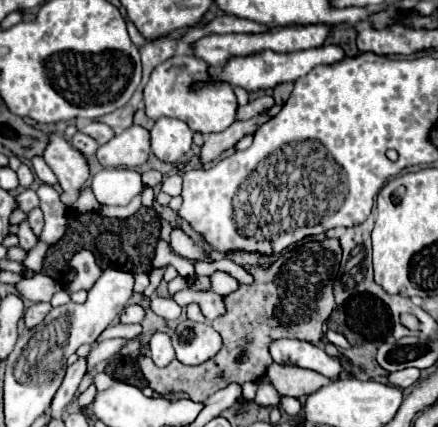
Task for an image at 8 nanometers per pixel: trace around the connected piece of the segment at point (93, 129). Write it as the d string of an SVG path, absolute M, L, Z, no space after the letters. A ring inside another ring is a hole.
M89 122L89 124L85 124L81 128L81 132L87 134L87 136L91 136L93 140L97 140L99 146L101 144L107 144L115 136L115 132L107 124L101 124L101 122Z

